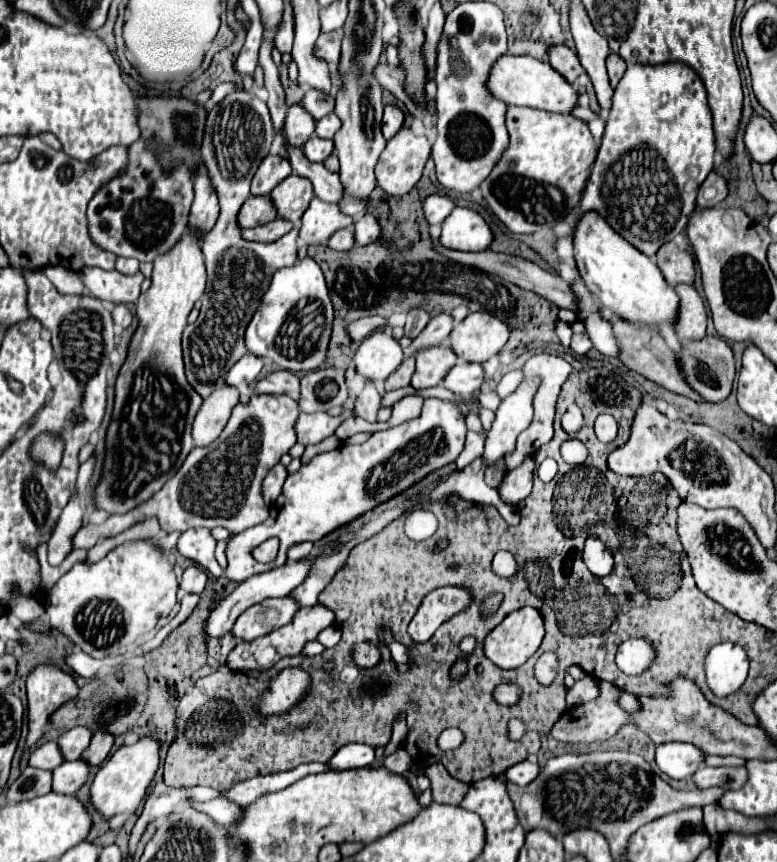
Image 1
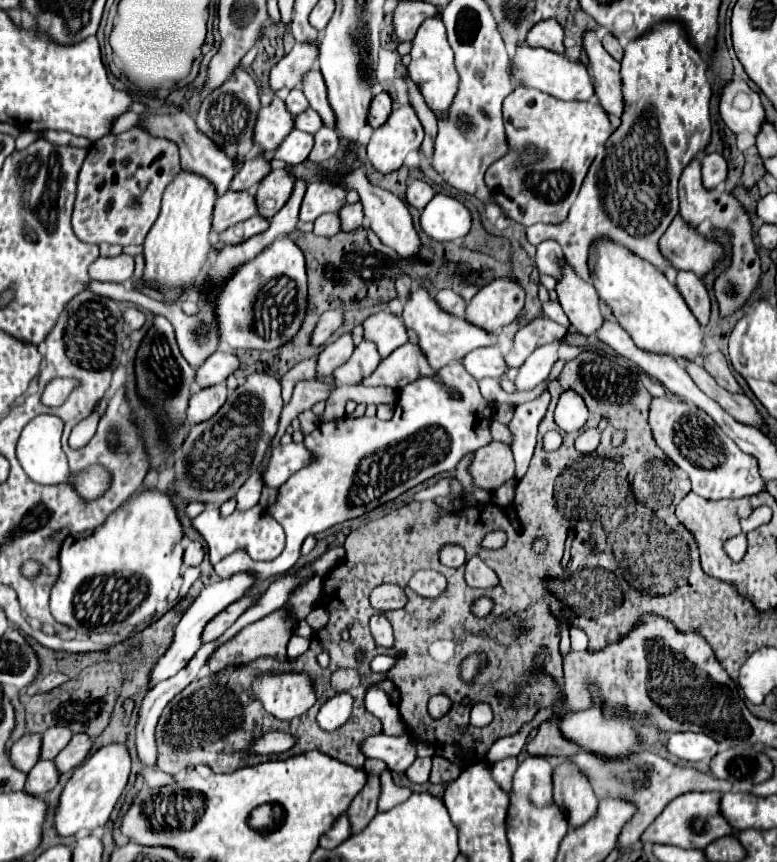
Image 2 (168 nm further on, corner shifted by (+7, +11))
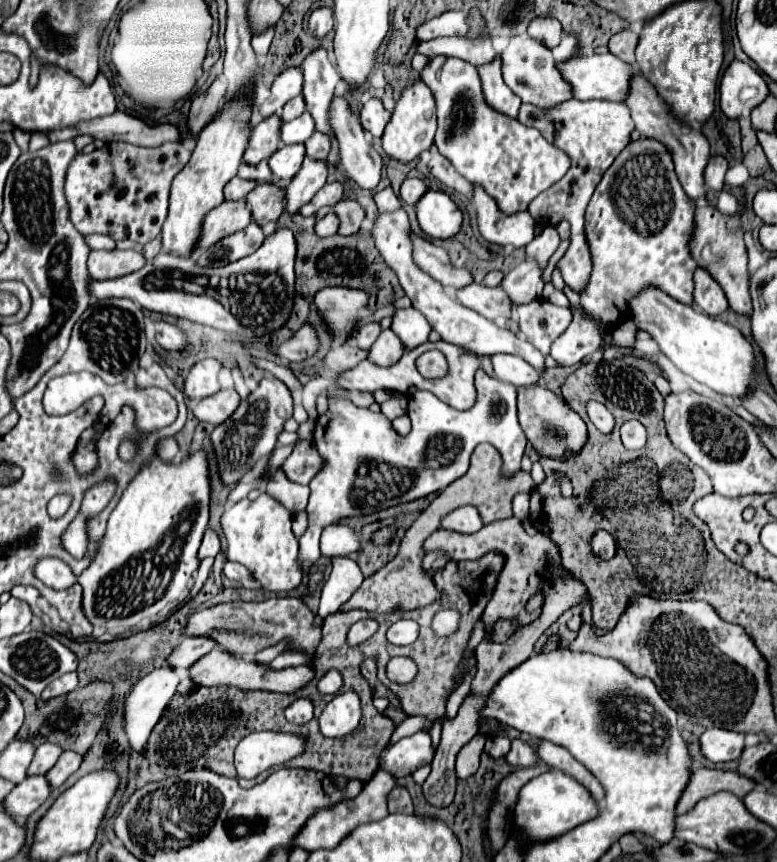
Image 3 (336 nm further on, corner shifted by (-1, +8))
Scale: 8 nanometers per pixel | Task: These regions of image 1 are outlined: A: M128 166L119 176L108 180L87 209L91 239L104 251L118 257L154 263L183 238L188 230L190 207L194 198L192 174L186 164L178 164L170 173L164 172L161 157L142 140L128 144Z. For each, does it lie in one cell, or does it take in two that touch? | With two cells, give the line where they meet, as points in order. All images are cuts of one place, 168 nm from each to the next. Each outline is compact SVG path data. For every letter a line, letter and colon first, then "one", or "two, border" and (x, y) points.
A: one

